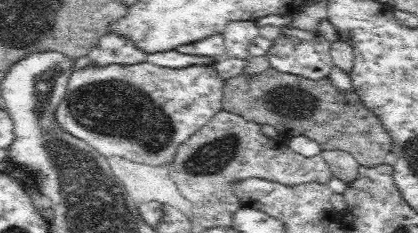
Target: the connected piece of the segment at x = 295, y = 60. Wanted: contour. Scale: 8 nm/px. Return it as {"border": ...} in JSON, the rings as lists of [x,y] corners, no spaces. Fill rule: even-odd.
{"border":[[[283,28],[283,33],[274,41],[273,49],[266,53],[266,56],[270,67],[279,72],[301,75],[301,77],[316,80],[327,76],[334,65],[330,54],[330,42],[319,37],[315,32]]]}

